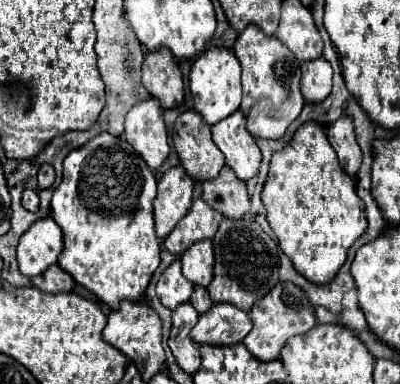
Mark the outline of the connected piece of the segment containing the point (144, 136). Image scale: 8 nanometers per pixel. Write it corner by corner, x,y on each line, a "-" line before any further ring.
156,99
140,101
126,113
124,137
142,155
150,169
158,169
166,161
170,153
168,133

